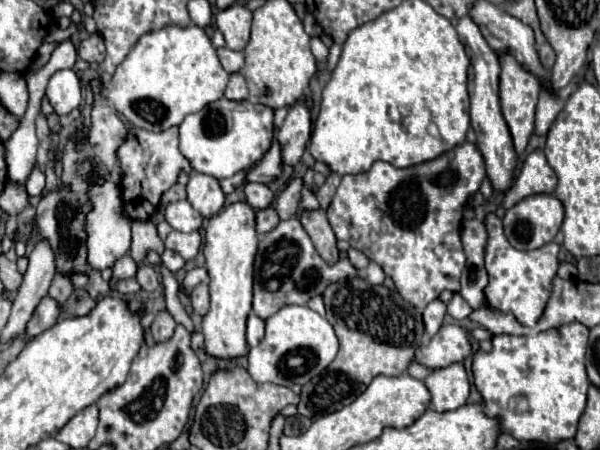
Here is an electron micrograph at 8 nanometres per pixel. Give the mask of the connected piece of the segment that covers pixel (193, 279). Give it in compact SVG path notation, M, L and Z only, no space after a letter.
M202 266L192 268L190 272L186 272L186 278L184 278L184 282L182 282L184 292L186 292L186 294L190 294L190 290L194 290L194 286L198 286L200 282L204 282L206 278L208 278L206 268L202 268Z

